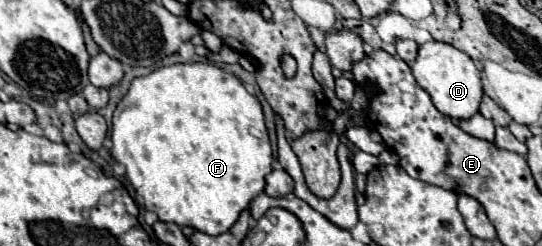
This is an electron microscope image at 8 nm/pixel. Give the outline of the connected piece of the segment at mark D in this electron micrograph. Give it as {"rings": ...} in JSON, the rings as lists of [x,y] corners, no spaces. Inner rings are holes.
{"rings":[[[431,40],[423,46],[419,46],[419,54],[417,54],[415,62],[411,64],[411,70],[413,70],[417,84],[425,92],[429,92],[429,96],[439,112],[461,120],[461,118],[471,118],[479,110],[479,102],[483,96],[481,72],[477,70],[473,60],[465,52],[457,50],[455,46],[437,42],[437,40]]]}

